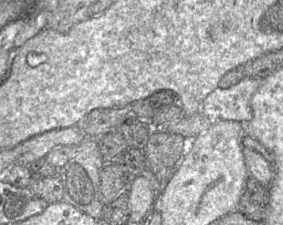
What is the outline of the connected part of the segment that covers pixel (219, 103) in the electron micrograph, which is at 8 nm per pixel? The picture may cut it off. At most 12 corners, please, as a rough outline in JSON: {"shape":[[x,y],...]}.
{"shape":[[244,77],[216,88],[200,112],[247,124],[251,99],[264,78]]}

